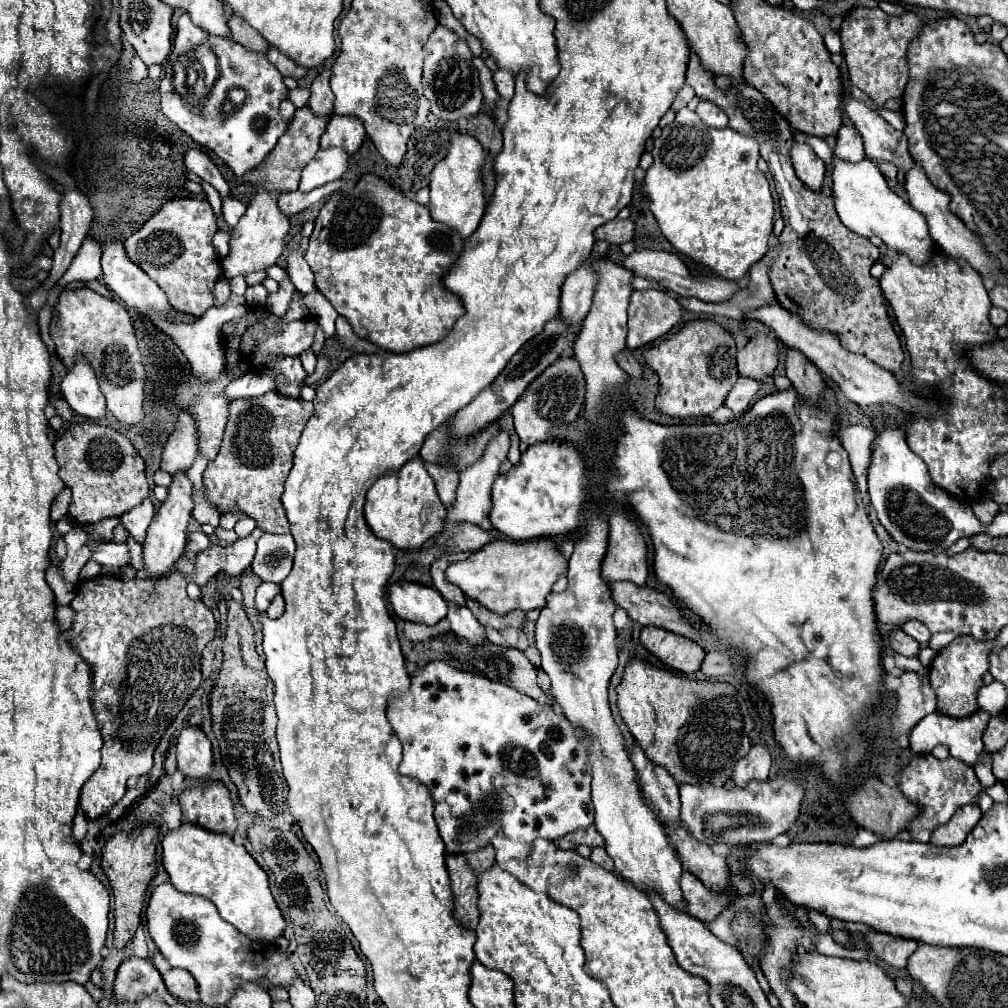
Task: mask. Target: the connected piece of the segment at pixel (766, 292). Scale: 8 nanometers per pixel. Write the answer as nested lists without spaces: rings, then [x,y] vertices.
[[[772,236],[770,238],[770,250],[768,250],[768,254],[750,268],[750,284],[748,284],[748,288],[738,290],[728,302],[706,304],[706,302],[700,302],[700,300],[696,300],[693,297],[679,297],[678,302],[680,302],[680,306],[686,308],[686,310],[692,310],[692,312],[722,314],[722,316],[740,320],[744,310],[760,308],[764,304],[776,302],[776,296],[774,296],[774,290],[772,290],[772,284],[770,284],[768,270],[770,270],[772,260],[776,258],[778,252],[780,252],[780,238],[778,236]]]

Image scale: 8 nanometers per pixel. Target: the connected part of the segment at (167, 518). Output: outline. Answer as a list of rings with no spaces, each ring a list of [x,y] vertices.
[[[176,472],[174,482],[172,482],[172,486],[168,490],[170,490],[170,494],[168,494],[166,502],[162,502],[158,514],[154,516],[154,520],[152,520],[150,528],[148,528],[146,542],[142,544],[144,546],[144,554],[142,554],[144,556],[144,570],[150,574],[152,582],[166,576],[172,570],[174,562],[184,554],[186,526],[188,526],[188,520],[190,520],[192,508],[194,508],[192,482],[186,478],[186,472]]]

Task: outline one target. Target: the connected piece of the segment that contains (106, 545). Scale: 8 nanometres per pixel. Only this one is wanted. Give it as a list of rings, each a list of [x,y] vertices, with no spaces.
[[[102,542],[96,552],[92,552],[92,560],[104,566],[116,566],[122,568],[128,564],[128,548],[126,544],[114,544],[114,542]]]

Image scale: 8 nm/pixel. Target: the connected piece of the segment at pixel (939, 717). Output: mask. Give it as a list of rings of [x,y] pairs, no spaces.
[[[978,710],[978,712],[974,712],[972,716],[966,716],[966,718],[950,718],[950,716],[944,716],[940,712],[932,712],[914,726],[912,736],[910,736],[910,748],[916,754],[928,754],[928,752],[932,752],[934,746],[946,744],[954,758],[964,760],[966,764],[974,764],[978,760],[978,756],[984,754],[982,732],[984,732],[988,720],[990,720],[990,714],[984,712],[984,710]]]

